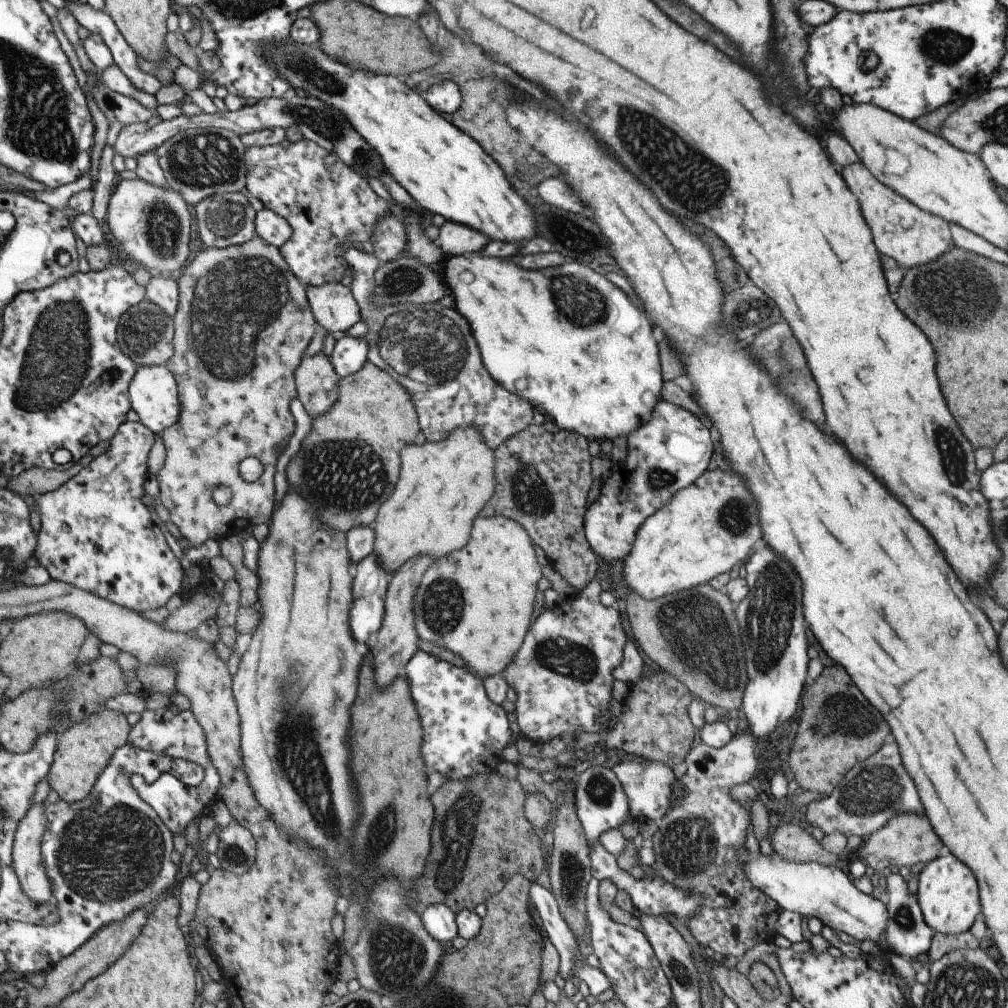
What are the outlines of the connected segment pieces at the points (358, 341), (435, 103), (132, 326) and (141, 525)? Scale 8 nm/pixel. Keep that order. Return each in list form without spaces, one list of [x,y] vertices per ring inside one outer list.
[[[347,333],[335,342],[330,356],[340,379],[358,372],[368,361],[369,344],[366,336],[352,337]]]
[[[444,77],[433,84],[426,92],[422,92],[421,96],[441,115],[456,112],[463,101],[460,86],[450,77]]]
[[[150,301],[139,302],[121,316],[117,342],[120,350],[134,361],[136,368],[165,366],[174,354],[173,318]]]
[[[126,420],[111,438],[107,452],[94,457],[88,466],[58,490],[35,498],[41,528],[32,557],[38,560],[38,564],[46,568],[55,581],[73,584],[137,613],[165,606],[174,594],[183,593],[185,570],[166,543],[162,530],[152,520],[152,512],[142,503],[144,482],[149,472],[147,456],[155,438],[155,433],[140,421]]]

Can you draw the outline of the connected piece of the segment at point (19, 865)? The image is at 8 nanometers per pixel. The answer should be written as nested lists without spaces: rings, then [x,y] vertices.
[[[36,802],[32,804],[26,816],[23,816],[22,820],[18,823],[12,851],[13,867],[22,890],[31,901],[38,904],[48,902],[53,896],[41,851],[42,835],[44,834],[46,825],[47,816],[44,803]]]

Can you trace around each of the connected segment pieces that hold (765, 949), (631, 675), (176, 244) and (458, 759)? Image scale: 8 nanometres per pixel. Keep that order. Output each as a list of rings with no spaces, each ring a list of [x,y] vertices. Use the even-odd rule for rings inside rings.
[[[761,942],[760,944],[756,944],[756,946],[747,950],[742,958],[738,959],[735,968],[742,974],[748,975],[751,966],[757,962],[766,963],[766,965],[774,971],[774,975],[778,981],[778,989],[780,989],[782,995],[780,999],[784,1000],[787,1004],[790,1003],[793,994],[791,993],[789,982],[778,960],[778,947],[773,942]]]
[[[615,604],[614,607],[620,613],[622,627],[624,628],[624,633],[627,634],[627,643],[623,650],[622,664],[613,670],[613,675],[616,679],[621,680],[630,686],[642,678],[644,662],[642,661],[642,656],[640,656],[640,650],[638,650],[636,640],[632,639],[633,630],[629,622],[629,616],[627,615],[627,612],[621,613],[617,606],[618,605]]]
[[[138,177],[120,180],[110,195],[105,222],[120,242],[120,250],[137,267],[169,276],[170,272],[188,266],[192,216],[183,194],[172,187],[162,188]]]
[[[420,650],[416,651],[416,654],[408,661],[406,672],[411,686],[411,695],[423,724],[421,753],[427,766],[426,772],[440,771],[445,778],[452,780],[492,774],[504,760],[503,750],[507,744],[513,742],[513,739],[510,721],[506,717],[507,712],[490,700],[486,694],[483,679],[466,667],[456,667],[450,662],[444,662],[432,656],[431,653]]]

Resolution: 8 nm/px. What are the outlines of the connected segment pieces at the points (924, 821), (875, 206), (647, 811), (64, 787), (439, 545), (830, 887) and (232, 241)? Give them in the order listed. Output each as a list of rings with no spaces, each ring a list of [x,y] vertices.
[[[901,812],[889,818],[889,821],[868,836],[855,856],[864,860],[868,866],[874,870],[884,870],[891,868],[894,871],[907,872],[914,864],[920,862],[930,862],[938,857],[942,842],[938,840],[938,836],[934,834],[928,818],[922,816],[914,816],[914,813]]]
[[[858,160],[844,166],[842,176],[848,188],[852,190],[852,194],[862,204],[862,214],[874,234],[876,248],[882,254],[892,256],[902,268],[917,267],[939,259],[953,246],[954,242],[947,220],[926,212],[923,208],[918,208],[918,205],[894,192],[894,189],[872,176],[862,161]]]
[[[614,759],[611,769],[616,773],[627,799],[629,800],[629,814],[638,821],[657,822],[671,807],[673,798],[673,782],[676,780],[672,768],[658,761],[618,760]]]
[[[106,709],[91,714],[81,723],[72,725],[58,737],[54,760],[47,774],[48,784],[68,804],[83,801],[92,790],[94,783],[114,756],[115,750],[127,743],[130,725],[122,711]]]
[[[458,427],[438,442],[425,440],[419,445],[406,445],[401,450],[401,466],[396,488],[380,507],[373,528],[374,553],[379,556],[379,561],[390,576],[415,556],[430,555],[436,561],[436,558],[465,547],[475,518],[492,498],[496,486],[495,449],[485,443],[476,427]]]
[[[775,852],[769,857],[760,854],[758,860],[749,853],[742,866],[747,879],[775,900],[781,910],[792,911],[808,919],[819,918],[836,933],[846,932],[858,943],[872,939],[872,942],[876,942],[885,954],[892,952],[893,948],[888,940],[886,943],[888,950],[884,950],[881,945],[886,936],[886,925],[889,920],[886,901],[862,893],[840,868],[816,861],[795,863],[784,860]]]
[[[241,192],[207,196],[196,205],[194,210],[196,210],[200,238],[207,248],[241,245],[252,240],[257,234],[255,227],[257,212],[248,203],[246,195]]]

